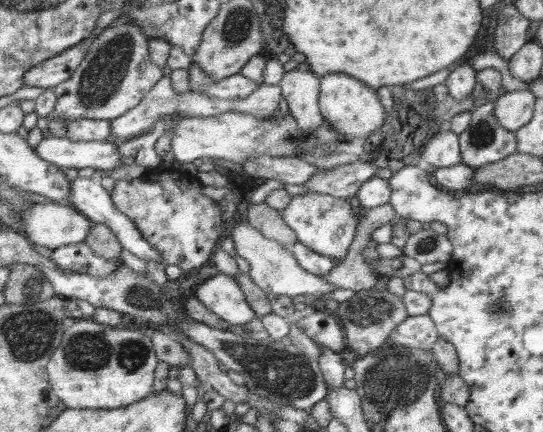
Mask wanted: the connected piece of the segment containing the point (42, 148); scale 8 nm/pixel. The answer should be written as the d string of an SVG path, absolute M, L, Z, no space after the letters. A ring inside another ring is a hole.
M55 135L43 138L33 151L49 164L65 169L114 170L123 165L119 145L100 140L72 141Z

